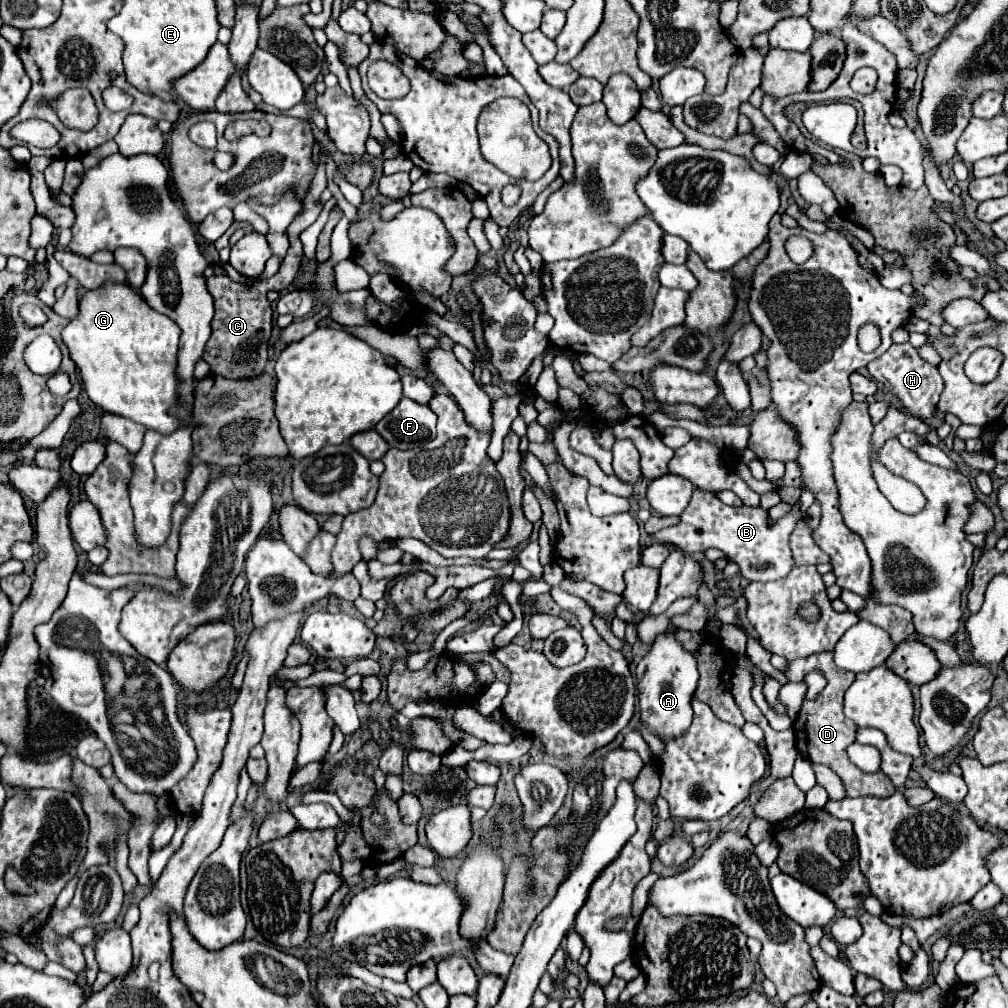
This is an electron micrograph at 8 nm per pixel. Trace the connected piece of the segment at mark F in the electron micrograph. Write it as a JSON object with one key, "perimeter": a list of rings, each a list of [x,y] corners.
{"perimeter":[[[401,397],[399,405],[387,413],[375,427],[375,431],[395,449],[417,449],[429,439],[435,439],[437,415],[427,407],[407,397]]]}

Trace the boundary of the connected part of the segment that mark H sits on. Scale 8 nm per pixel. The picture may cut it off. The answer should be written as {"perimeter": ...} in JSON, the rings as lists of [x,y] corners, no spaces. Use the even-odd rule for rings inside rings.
{"perimeter":[[[903,343],[903,345],[891,345],[881,357],[873,359],[871,363],[867,363],[867,371],[869,375],[883,383],[893,395],[897,395],[901,399],[901,403],[917,417],[931,417],[935,413],[939,395],[943,391],[943,379],[937,371],[937,367],[929,365],[927,361],[923,361],[917,353],[917,349],[911,343]]]}

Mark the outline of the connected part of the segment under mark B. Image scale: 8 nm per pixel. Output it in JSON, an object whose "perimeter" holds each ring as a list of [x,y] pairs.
{"perimeter":[[[693,491],[693,499],[685,509],[681,521],[675,527],[657,531],[653,537],[659,543],[675,545],[685,553],[699,553],[709,547],[721,549],[731,561],[741,567],[741,575],[747,581],[777,581],[789,575],[793,557],[789,549],[789,533],[795,527],[795,521],[805,515],[809,505],[815,501],[815,493],[803,493],[801,501],[775,525],[769,525],[767,511],[761,507],[729,507],[723,505],[717,495],[705,495],[703,491]]]}

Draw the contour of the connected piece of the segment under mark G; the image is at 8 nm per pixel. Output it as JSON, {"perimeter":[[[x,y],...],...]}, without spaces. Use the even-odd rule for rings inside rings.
{"perimeter":[[[109,279],[99,289],[87,291],[79,299],[79,313],[61,331],[61,339],[69,349],[71,361],[75,363],[81,375],[89,399],[97,407],[161,433],[171,433],[175,427],[179,427],[179,421],[167,415],[167,409],[175,403],[179,327],[167,315],[161,315],[155,309],[151,309],[145,303],[145,299],[127,283],[117,283]]]}

